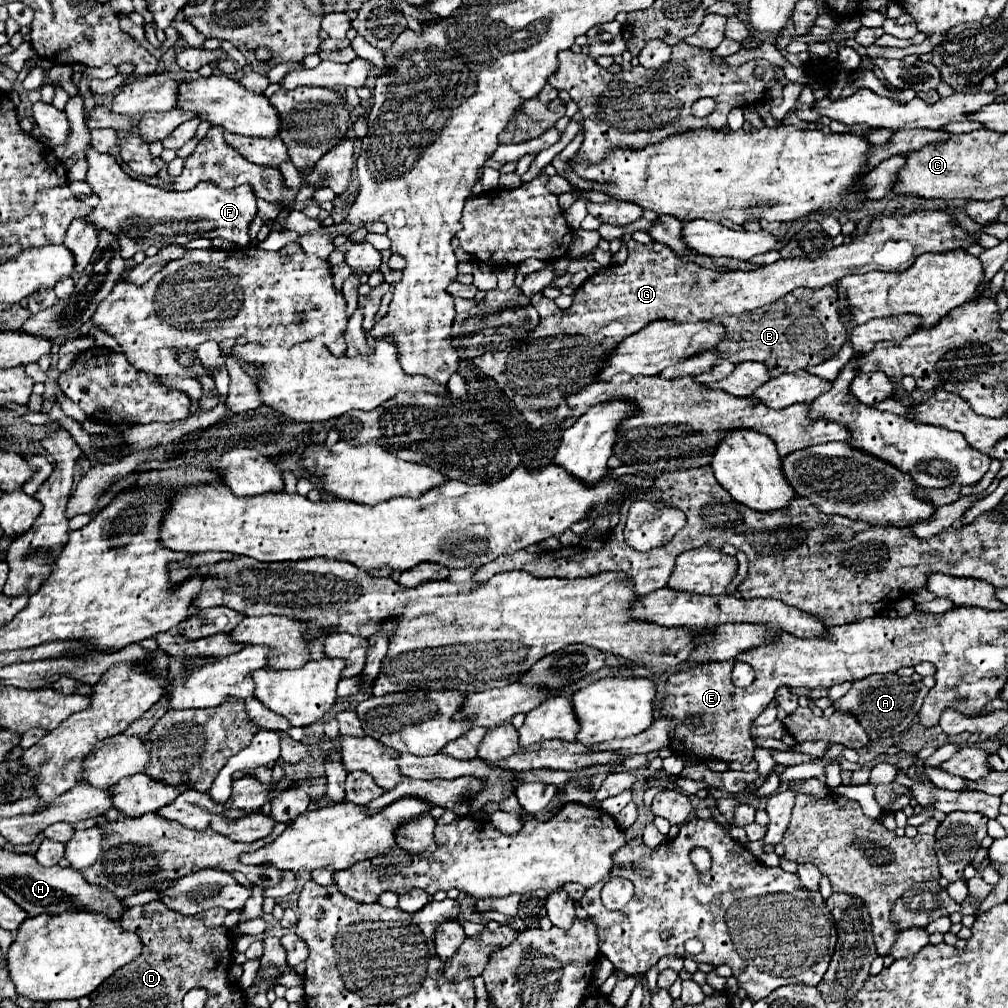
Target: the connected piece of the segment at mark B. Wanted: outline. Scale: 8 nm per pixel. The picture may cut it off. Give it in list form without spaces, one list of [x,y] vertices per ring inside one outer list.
[[[833,287],[795,289],[771,305],[739,315],[719,315],[711,319],[711,323],[719,323],[727,331],[725,339],[715,347],[719,357],[725,357],[733,365],[759,361],[769,369],[771,377],[819,365],[837,355],[847,341],[847,331],[839,321],[837,293]]]

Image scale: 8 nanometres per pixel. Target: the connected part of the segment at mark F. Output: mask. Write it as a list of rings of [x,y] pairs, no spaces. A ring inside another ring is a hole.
[[[91,148],[85,153],[89,161],[89,171],[85,183],[91,185],[93,193],[99,195],[99,205],[85,217],[97,233],[113,233],[121,247],[121,257],[131,259],[137,251],[147,251],[147,247],[167,247],[167,245],[185,245],[195,237],[205,239],[227,239],[239,247],[249,243],[249,223],[257,213],[257,199],[251,187],[241,185],[233,191],[215,187],[213,183],[199,183],[189,191],[167,191],[161,187],[147,185],[143,181],[131,179],[115,161],[115,157]],[[187,221],[187,225],[171,225]]]

